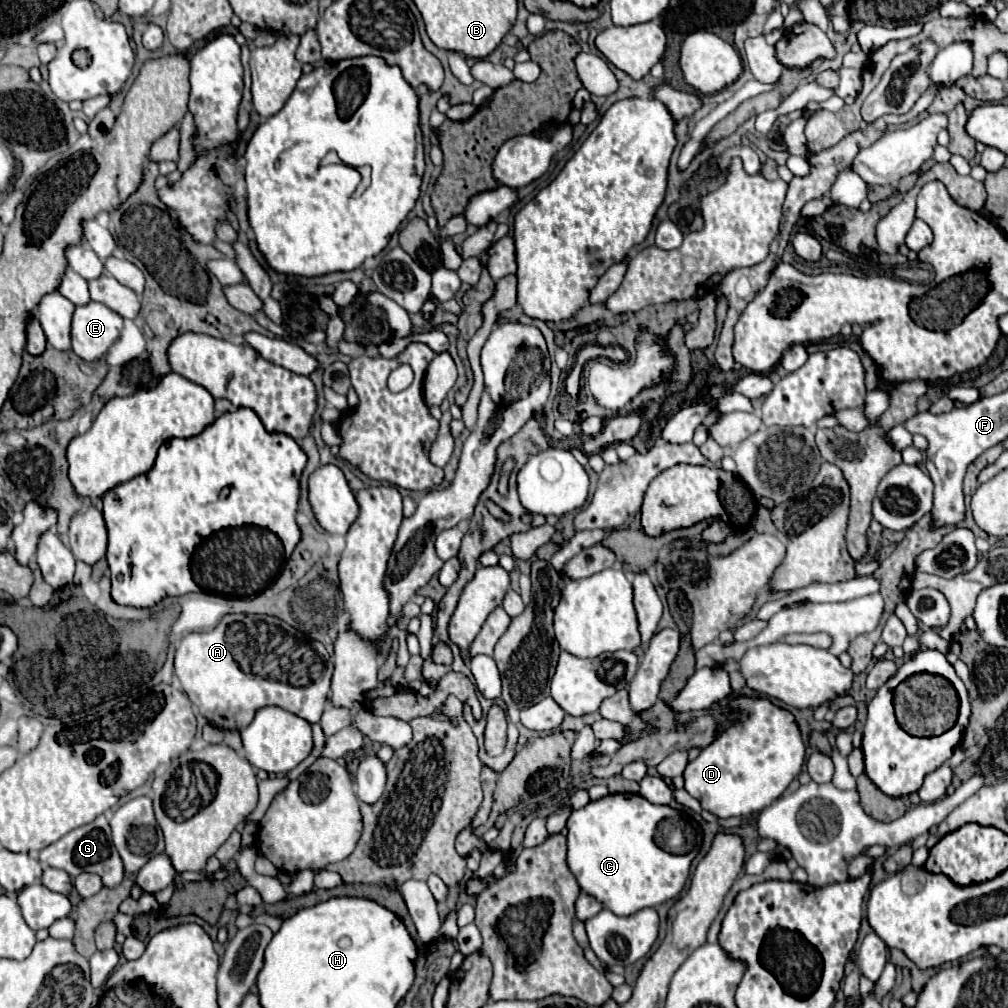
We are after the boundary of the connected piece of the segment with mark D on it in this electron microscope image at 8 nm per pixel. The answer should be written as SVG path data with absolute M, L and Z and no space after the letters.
M735 698L731 708L747 710L749 718L745 722L721 728L717 732L717 740L711 746L707 746L685 768L685 788L687 788L687 792L693 798L697 798L705 810L713 812L719 818L743 816L743 814L749 814L749 812L759 812L761 808L769 806L797 778L797 774L801 772L801 766L805 762L805 744L803 744L801 734L795 726L795 720L789 712L775 708L769 700L763 700L763 698Z

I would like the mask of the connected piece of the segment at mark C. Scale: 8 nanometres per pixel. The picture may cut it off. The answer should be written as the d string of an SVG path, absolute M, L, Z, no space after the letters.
M609 794L601 800L595 800L595 802L589 802L585 808L581 810L575 810L569 820L567 820L567 864L571 868L571 872L575 874L579 886L583 892L591 894L593 898L597 898L607 910L611 910L613 914L617 916L631 916L635 914L637 910L643 910L643 908L655 908L667 900L673 900L681 894L681 890L685 888L685 882L689 878L689 868L691 868L691 862L693 858L697 856L697 832L695 828L689 824L689 820L675 808L671 806L657 806L657 804L651 804L649 800L645 800L643 796L639 794Z

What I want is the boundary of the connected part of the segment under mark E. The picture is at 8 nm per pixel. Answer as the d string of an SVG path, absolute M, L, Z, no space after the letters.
M89 302L87 306L77 306L73 314L71 342L73 352L85 362L97 362L103 358L119 338L123 330L123 318L111 308Z

